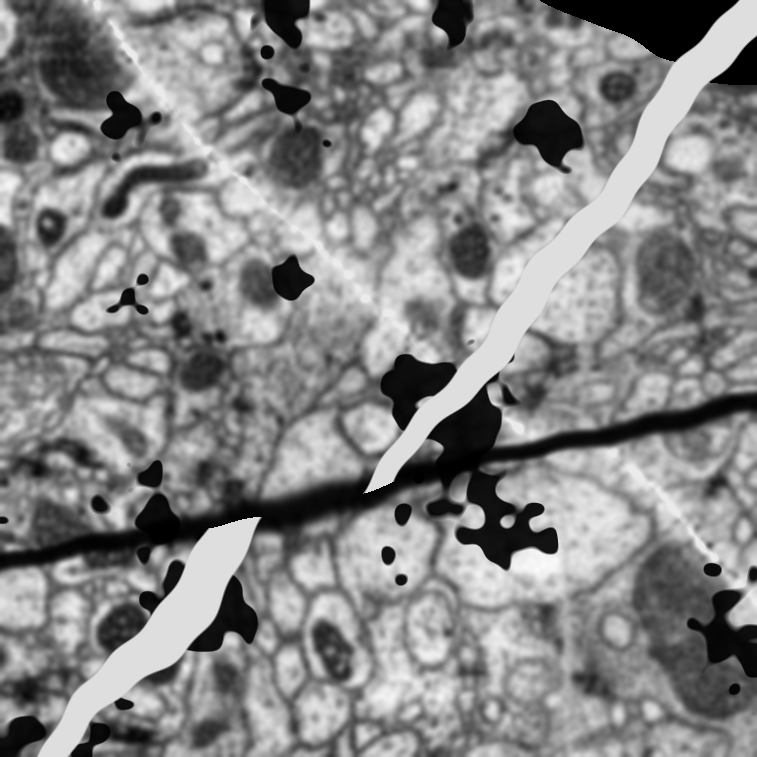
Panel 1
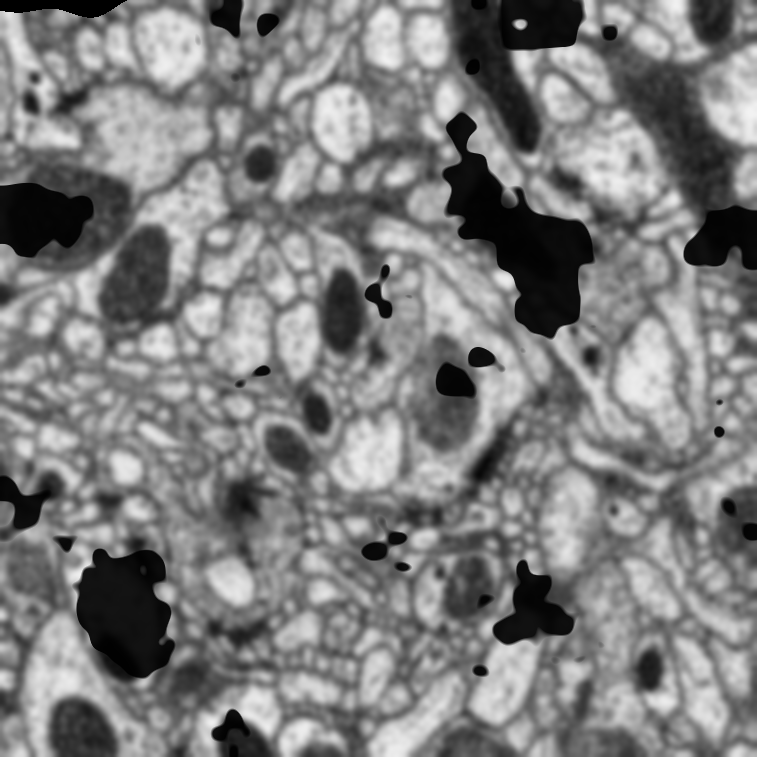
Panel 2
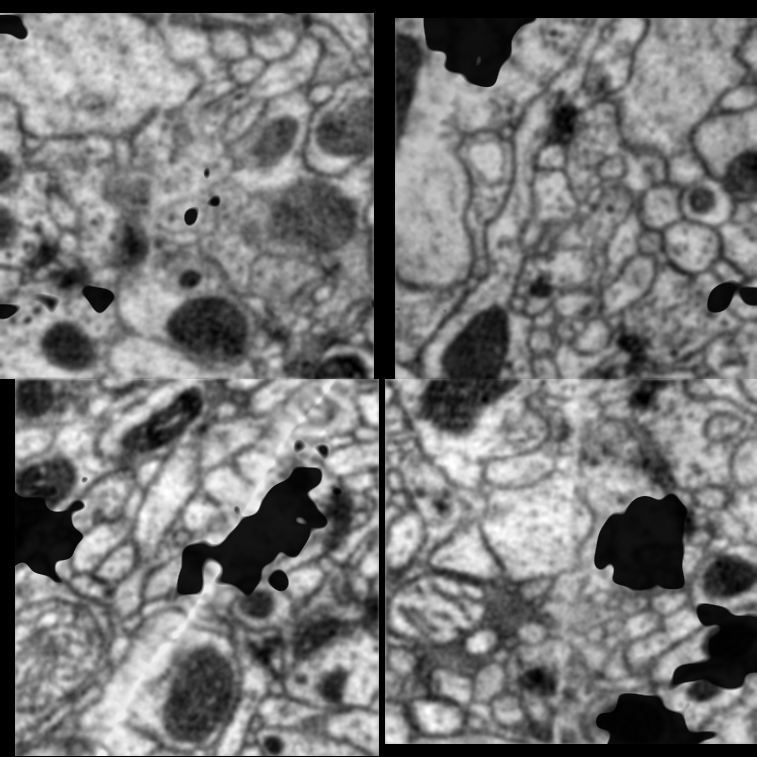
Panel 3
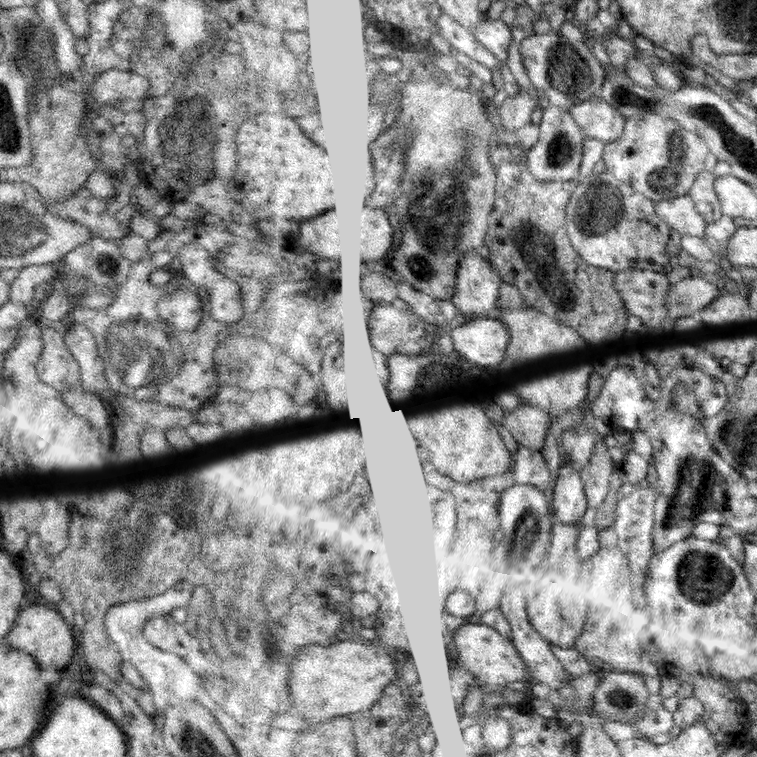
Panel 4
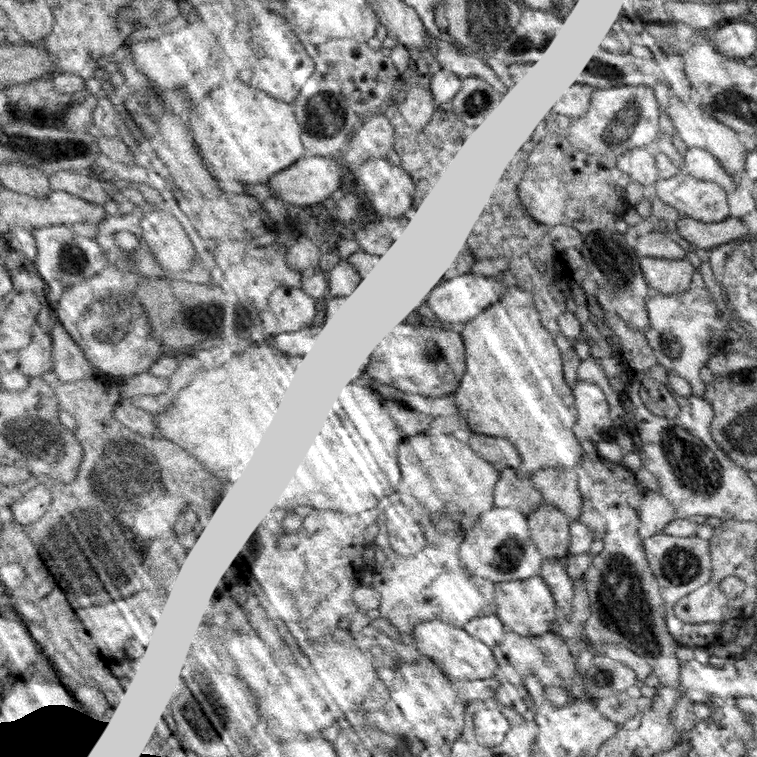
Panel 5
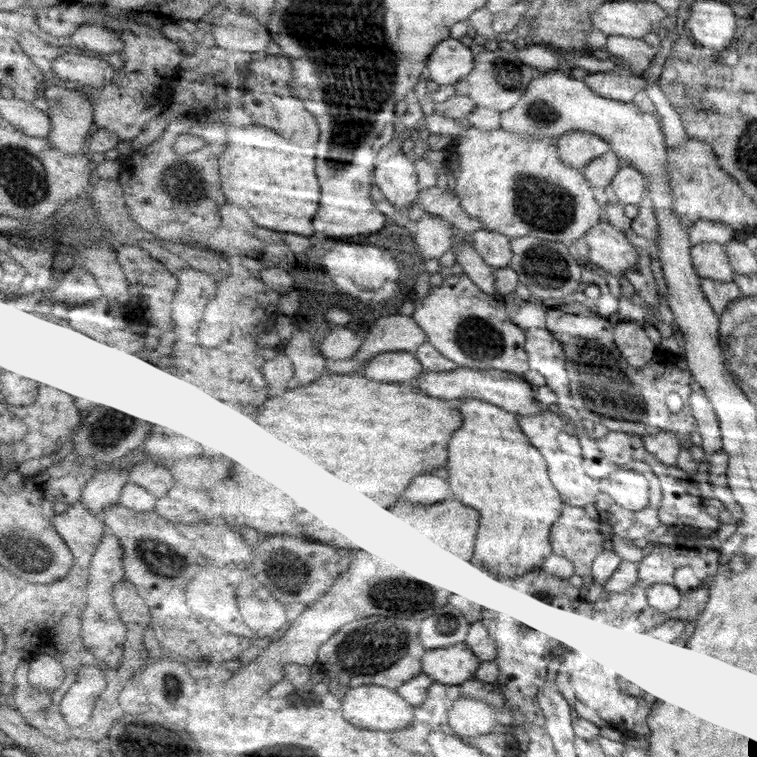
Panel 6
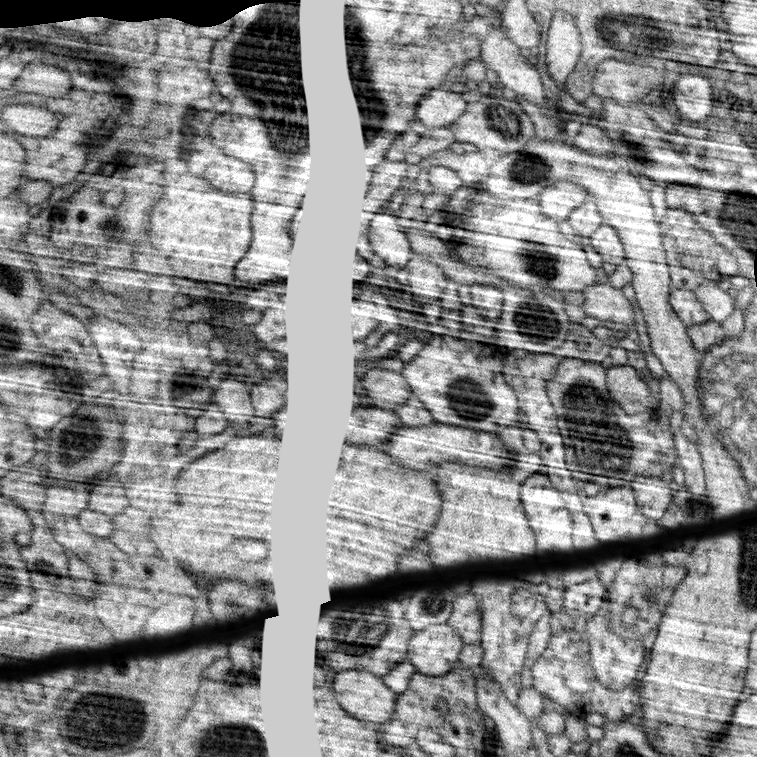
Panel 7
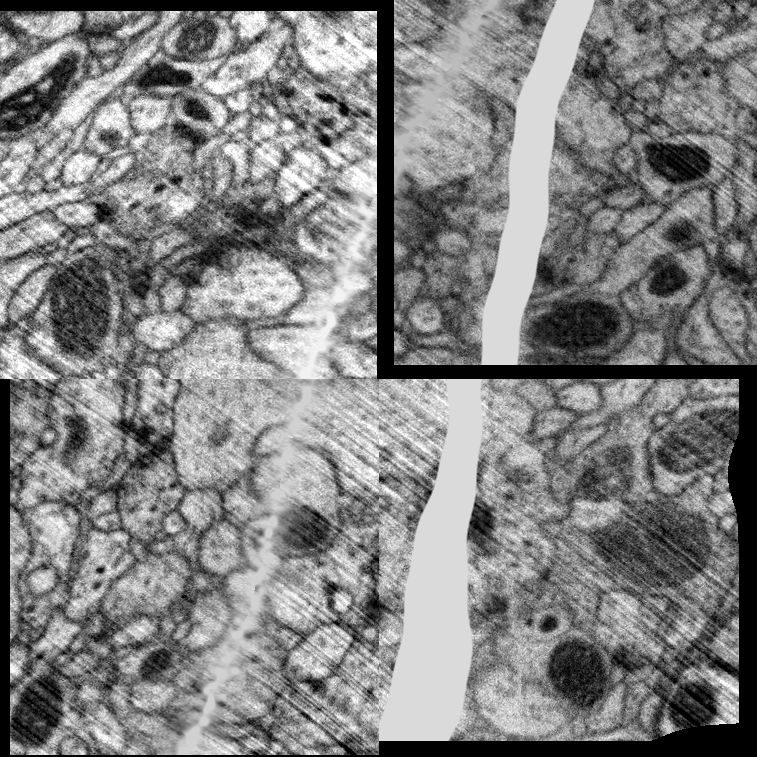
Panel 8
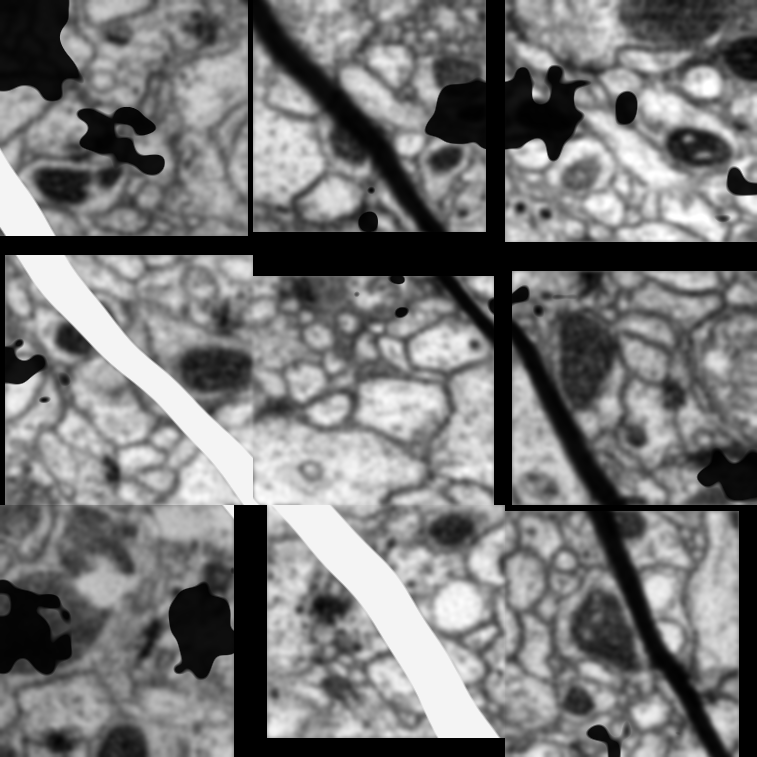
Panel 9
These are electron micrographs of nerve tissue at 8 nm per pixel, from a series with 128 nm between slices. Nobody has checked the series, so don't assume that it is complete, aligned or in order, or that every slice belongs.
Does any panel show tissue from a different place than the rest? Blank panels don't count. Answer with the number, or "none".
2

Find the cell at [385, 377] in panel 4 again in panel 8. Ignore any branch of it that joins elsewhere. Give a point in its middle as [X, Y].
[424, 317]

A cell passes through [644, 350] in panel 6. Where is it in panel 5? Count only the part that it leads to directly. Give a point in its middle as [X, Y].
[666, 276]

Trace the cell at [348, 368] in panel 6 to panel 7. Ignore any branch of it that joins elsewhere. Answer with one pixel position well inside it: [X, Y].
[385, 387]

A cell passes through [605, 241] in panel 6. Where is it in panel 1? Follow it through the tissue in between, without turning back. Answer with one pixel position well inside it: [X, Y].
[64, 339]

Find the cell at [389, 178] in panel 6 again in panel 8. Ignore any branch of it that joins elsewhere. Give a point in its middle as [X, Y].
[303, 167]

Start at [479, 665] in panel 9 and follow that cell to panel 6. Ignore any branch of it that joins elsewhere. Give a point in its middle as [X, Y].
[377, 707]

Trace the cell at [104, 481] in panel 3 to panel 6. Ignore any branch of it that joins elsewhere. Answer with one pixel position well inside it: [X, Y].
[703, 191]

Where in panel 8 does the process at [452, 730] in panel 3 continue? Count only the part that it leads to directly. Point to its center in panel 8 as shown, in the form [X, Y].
[354, 363]

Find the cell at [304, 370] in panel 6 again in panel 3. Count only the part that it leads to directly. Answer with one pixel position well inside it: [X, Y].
[486, 683]

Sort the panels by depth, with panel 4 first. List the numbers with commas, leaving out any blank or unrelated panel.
4, 1, 5, 9, 8, 3, 7, 6

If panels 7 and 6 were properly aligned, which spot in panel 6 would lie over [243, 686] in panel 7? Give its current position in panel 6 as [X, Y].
[303, 707]

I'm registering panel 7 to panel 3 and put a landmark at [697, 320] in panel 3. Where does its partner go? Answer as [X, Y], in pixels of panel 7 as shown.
[428, 727]

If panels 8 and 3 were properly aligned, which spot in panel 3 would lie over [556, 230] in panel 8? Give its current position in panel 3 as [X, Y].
[605, 623]

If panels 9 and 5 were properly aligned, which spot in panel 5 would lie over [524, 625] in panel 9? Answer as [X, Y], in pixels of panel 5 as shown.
[552, 596]

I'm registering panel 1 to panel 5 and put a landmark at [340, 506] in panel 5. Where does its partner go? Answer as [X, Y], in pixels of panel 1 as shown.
[493, 600]

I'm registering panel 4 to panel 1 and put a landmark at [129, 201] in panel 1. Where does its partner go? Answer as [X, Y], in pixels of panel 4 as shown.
[718, 139]

